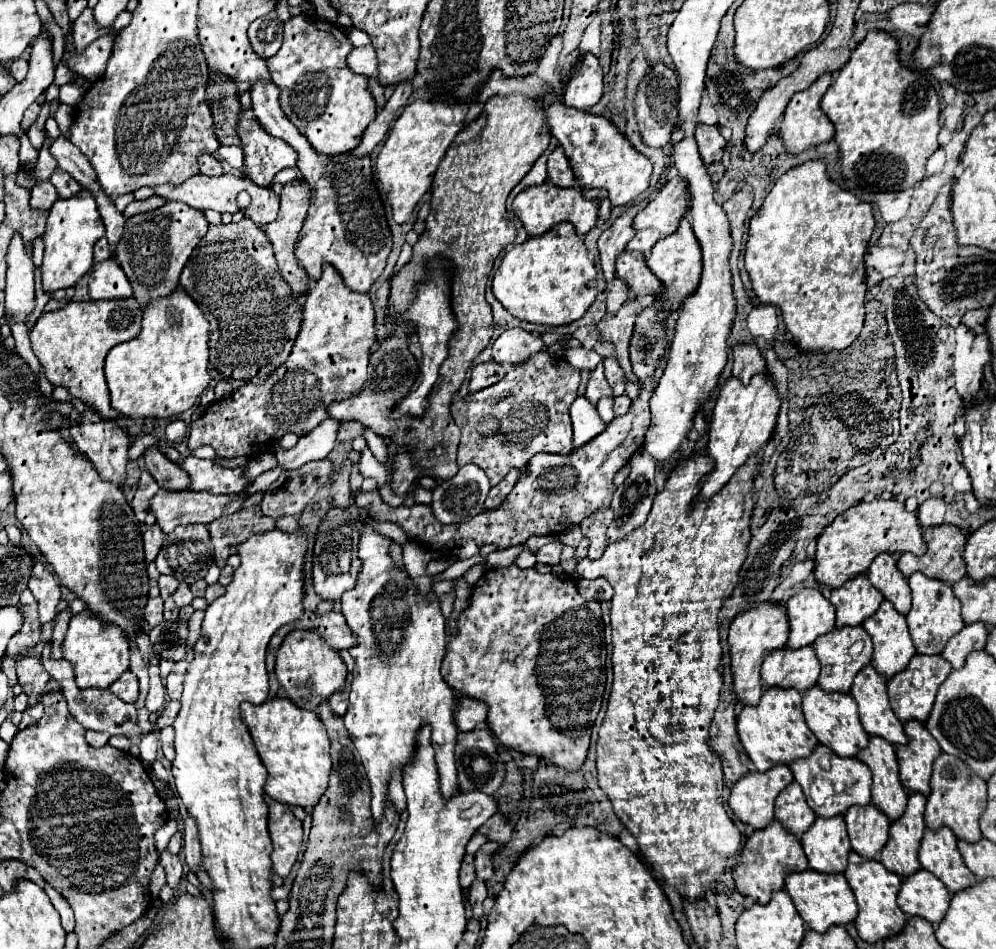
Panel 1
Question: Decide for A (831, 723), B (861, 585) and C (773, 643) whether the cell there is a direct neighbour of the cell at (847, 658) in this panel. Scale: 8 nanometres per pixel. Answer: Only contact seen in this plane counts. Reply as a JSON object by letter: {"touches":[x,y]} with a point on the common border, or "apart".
{"A":{"touches":[830,693]},"B":{"touches":[848,625]},"C":"apart"}

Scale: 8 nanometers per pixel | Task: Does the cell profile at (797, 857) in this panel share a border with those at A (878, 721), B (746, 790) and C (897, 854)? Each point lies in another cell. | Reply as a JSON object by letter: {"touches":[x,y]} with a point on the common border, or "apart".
{"A":"apart","B":{"touches":[764,827]},"C":"apart"}

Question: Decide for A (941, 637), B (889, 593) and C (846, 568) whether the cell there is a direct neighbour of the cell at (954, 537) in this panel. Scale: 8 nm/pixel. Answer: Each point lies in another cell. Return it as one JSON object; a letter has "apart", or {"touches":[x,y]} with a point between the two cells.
{"A":{"touches":[929,577]},"B":{"touches":[900,571]},"C":{"touches":[914,553]}}

